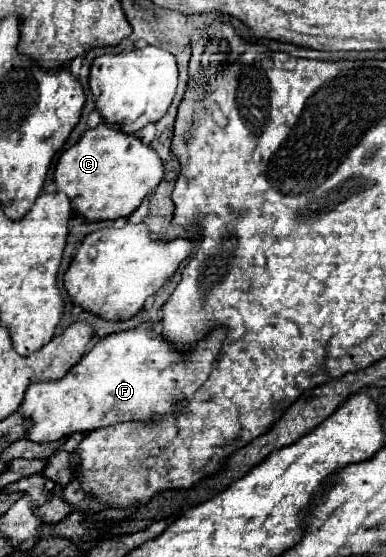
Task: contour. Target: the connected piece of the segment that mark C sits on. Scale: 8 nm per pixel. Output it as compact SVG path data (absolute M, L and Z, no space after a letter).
M98 124L58 158L54 184L58 192L70 198L74 216L82 216L86 222L98 222L128 218L156 190L162 176L164 166L150 146L106 124Z

